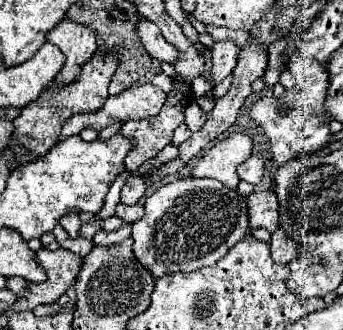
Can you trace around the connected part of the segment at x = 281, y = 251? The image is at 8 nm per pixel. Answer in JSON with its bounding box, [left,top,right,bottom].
[269,227,305,263]

